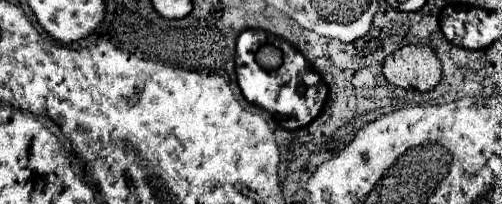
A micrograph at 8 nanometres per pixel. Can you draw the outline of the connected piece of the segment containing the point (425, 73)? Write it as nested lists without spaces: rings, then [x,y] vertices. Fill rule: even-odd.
[[[404,45],[386,57],[382,73],[398,87],[430,91],[440,83],[442,65],[432,47]]]

